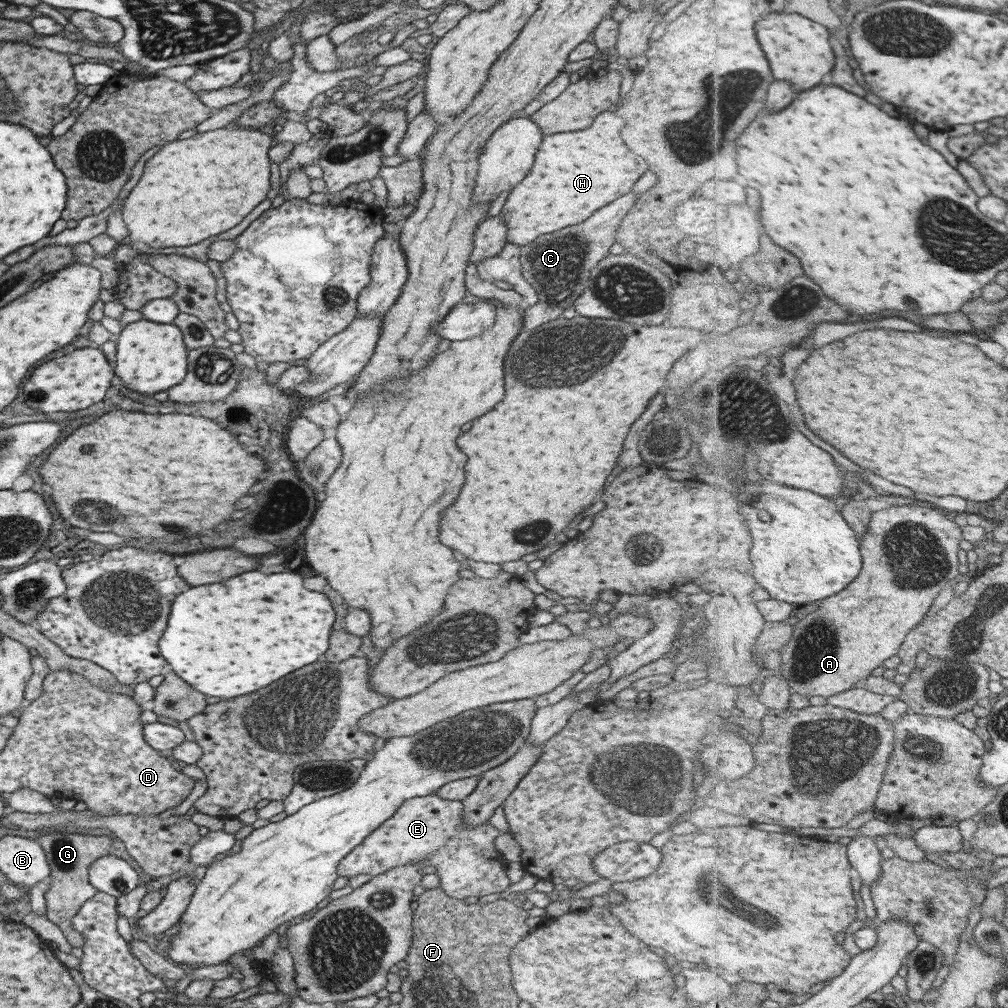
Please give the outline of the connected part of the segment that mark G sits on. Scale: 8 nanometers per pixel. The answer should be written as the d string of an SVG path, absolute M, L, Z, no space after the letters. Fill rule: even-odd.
M51 828L38 833L39 837L36 841L43 849L50 870L48 878L51 878L49 888L44 892L46 906L44 916L63 933L71 947L80 947L83 944L83 937L70 927L70 918L76 913L80 904L98 891L89 884L87 869L96 858L112 854L111 838L89 834L68 834L64 829Z

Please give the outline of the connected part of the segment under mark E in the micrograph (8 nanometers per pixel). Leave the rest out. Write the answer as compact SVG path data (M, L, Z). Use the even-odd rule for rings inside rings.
M434 793L404 800L391 818L339 861L336 873L347 878L361 873L373 877L395 866L424 860L426 866L433 866L442 875L438 886L448 898L480 897L507 890L507 862L494 847L494 838L500 832L487 821L477 828L463 828L461 810L461 801L439 798Z

